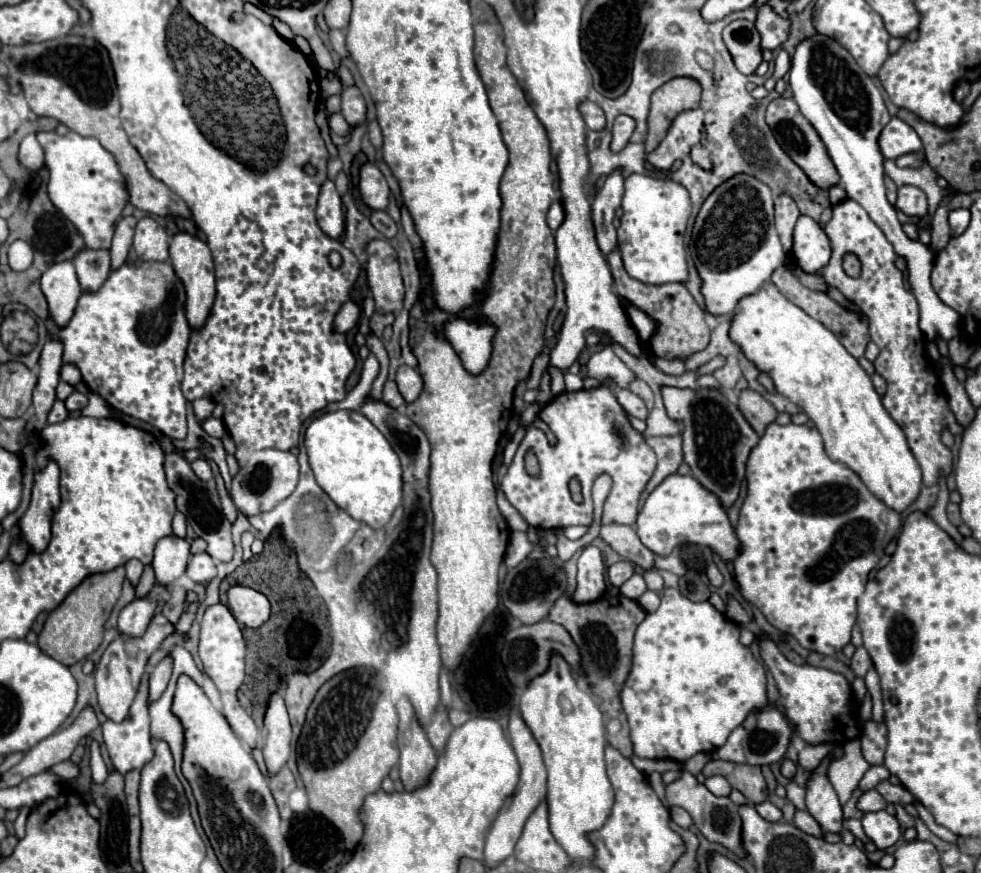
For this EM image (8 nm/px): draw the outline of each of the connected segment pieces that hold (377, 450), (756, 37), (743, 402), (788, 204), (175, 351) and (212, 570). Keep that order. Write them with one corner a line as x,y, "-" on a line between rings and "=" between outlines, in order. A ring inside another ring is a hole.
358,411
322,413
308,425
304,433
304,445
306,445
308,461
318,485
328,493
328,497
340,509
344,509
356,521
368,523
372,529
380,529
390,521
394,509
402,501
402,467
400,467
398,455
394,453
386,437
362,413
=
746,19
732,21
730,25
724,27
722,37
738,71
744,75
752,75
756,67
762,63
760,33
756,25
=
744,389
740,393
740,403
738,403
742,415
746,417
746,421
752,425
752,429
758,435
764,435
766,427
776,419
776,409
756,391
752,389
=
780,195
774,199
774,209
776,209
776,231
778,237
782,241
784,253
790,255
792,251
792,233
794,233
794,225
800,217
800,211
796,207
796,203
788,197
788,195
=
136,261
124,263
112,271
102,289
96,293
82,293
74,317
64,329
56,329
48,321
48,331
64,343
64,361
78,365
82,381
92,393
104,397
116,411
134,419
146,421
170,439
186,437
186,399
180,391
182,363
190,339
190,327
184,311
184,287
176,279
168,263
158,261
=
208,553
192,555
186,567
186,575
196,583
208,583
216,575
216,561

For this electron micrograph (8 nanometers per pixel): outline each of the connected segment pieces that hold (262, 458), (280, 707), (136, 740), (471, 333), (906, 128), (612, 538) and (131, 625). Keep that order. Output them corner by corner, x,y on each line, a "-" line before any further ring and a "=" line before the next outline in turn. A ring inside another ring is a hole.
262,449
250,453
248,463
242,465
238,473
232,477
230,497
242,515
252,517
272,511
280,501
284,501
296,489
296,483
298,483
296,455
280,449
=
272,693
264,713
264,727
262,727
262,751
268,773
274,775
290,757
290,737
292,727
288,719
288,711
284,707
284,697
280,693
=
148,675
142,677
138,695
130,707
130,715
122,723
106,721
102,725
102,731
104,731
104,743
106,743
108,755
112,759
112,765
122,775
132,769
142,769
144,763
148,763
152,759
154,747
152,747
152,737
150,737
150,715
148,715
=
460,315
444,323
444,337
452,343
452,349
470,375
480,375
488,367
494,333
496,327
488,327
488,323
468,323
468,319
460,319
=
892,117
890,123
884,127
884,131
880,133
880,151
884,159
898,159
900,155
916,153
920,149
922,143
916,131
898,117
=
587,372
584,381
586,389
562,393
540,411
540,419
548,423
552,433
556,433
556,443
550,445
544,431
530,427
514,455
512,465
508,467
508,473
500,481
500,491
506,495
510,505
524,517
524,521
534,529
564,529
568,525
590,527
594,523
594,505
590,489
598,475
608,473
612,477
612,489
604,503
602,523
620,525
602,525
600,539
604,539
618,555
632,561
642,571
650,571
654,569
654,553
640,543
636,529
628,525
636,523
640,493
644,491
648,479
656,469
656,455
646,445
644,437
630,425
626,411
616,399
616,387
612,379
602,379
598,382
596,380
598,381
592,379
-
528,451
538,457
538,477
530,477
524,469
524,455
-
572,477
580,477
584,497
582,503
574,503
570,495
568,483
=
154,585
152,593
146,599
134,599
130,605
126,605
118,617
118,633
132,635
132,637
144,635
144,631
154,615
156,601
164,591
166,591
164,587

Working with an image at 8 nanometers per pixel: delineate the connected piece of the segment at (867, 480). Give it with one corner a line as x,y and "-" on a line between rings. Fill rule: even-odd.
768,281
760,287
758,293
748,295
740,301
738,313
734,315
734,321
730,327
730,337
760,371
770,373
770,377
774,379
776,391
780,395
796,403
814,421
816,429
824,439
826,455
832,461
838,461
850,467
876,499
880,499
886,507
894,509
896,513
906,511
906,507
918,499
920,487
922,487
920,465
916,463
914,455
908,449
904,431
892,421
892,417
882,407
882,399
874,391
874,385
868,373
842,347
842,343
836,339
832,331
828,331
822,323
806,315
794,303
790,303

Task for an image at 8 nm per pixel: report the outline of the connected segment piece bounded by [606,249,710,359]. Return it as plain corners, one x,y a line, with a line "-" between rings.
614,249
612,253
608,253
608,265
614,277
614,287
616,293
622,295
626,301
634,303
636,307
640,307
642,311
646,311
650,317
654,317
658,321
658,331
654,333
650,345
654,355
658,357
666,357
666,359
688,359
692,353
702,351
708,345
710,339
710,329
704,321
704,311
696,305
694,297
688,293
686,287
682,287
682,283
664,283
664,285
646,285
640,283
638,279
632,279
622,263
622,255
620,249

